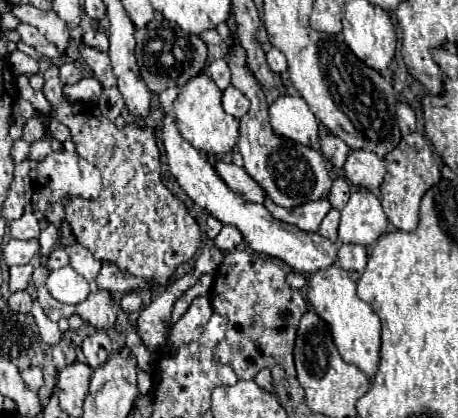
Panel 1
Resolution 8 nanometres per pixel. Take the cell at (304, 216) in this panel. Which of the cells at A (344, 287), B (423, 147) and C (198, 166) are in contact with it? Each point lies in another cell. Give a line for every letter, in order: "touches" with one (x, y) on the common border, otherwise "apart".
A: apart
B: apart
C: touches (286, 222)

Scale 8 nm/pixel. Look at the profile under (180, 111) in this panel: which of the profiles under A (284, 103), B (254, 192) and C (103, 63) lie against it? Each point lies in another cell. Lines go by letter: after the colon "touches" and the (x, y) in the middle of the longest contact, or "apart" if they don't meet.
A: apart
B: touches (213, 156)
C: apart

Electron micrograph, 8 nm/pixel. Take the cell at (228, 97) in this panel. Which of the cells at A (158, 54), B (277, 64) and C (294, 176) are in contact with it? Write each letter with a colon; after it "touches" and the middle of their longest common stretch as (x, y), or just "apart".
A: apart
B: apart
C: touches (245, 98)

